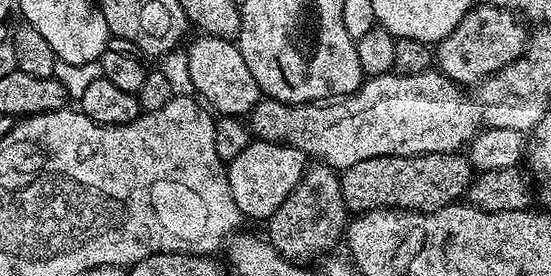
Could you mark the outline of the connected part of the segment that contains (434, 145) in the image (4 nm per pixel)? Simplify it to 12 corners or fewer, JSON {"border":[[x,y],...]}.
{"border":[[443,72],[246,123],[333,170],[460,152],[478,112]]}

